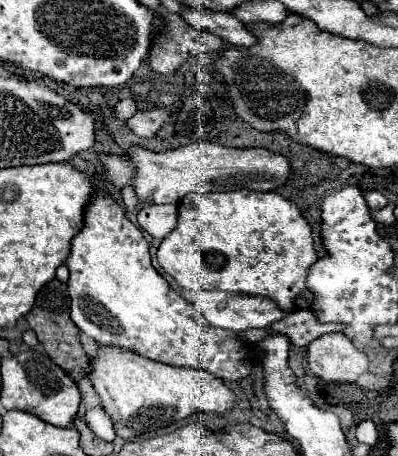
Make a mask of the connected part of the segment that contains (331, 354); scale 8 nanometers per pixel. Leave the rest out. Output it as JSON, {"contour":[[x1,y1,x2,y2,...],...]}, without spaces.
{"contour":[[341,332,323,334,307,348,309,370,325,382,345,382,347,376,357,378,361,372,353,366,367,368,367,362,367,354]]}

